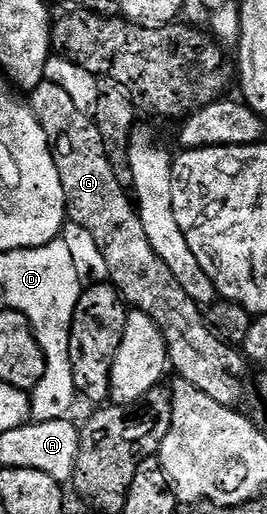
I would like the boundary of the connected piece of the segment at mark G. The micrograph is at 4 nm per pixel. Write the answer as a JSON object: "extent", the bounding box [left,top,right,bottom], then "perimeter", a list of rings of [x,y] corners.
{"extent":[30,80,250,408],"perimeter":[[[44,80],[42,83],[30,94],[30,107],[32,113],[38,118],[38,122],[42,126],[42,130],[46,130],[46,138],[48,139],[48,145],[52,148],[52,157],[54,162],[58,166],[58,178],[62,178],[62,190],[64,191],[64,207],[66,209],[66,216],[69,221],[78,226],[82,226],[82,229],[86,230],[90,234],[91,238],[94,238],[94,243],[98,246],[98,250],[101,251],[102,257],[106,260],[106,266],[108,267],[108,280],[113,288],[120,291],[120,295],[124,297],[125,305],[131,306],[135,311],[144,312],[149,315],[150,318],[157,323],[158,330],[164,335],[164,341],[168,344],[168,362],[171,371],[175,373],[177,377],[186,382],[190,382],[190,386],[198,386],[198,390],[202,390],[202,394],[208,395],[210,398],[214,398],[214,402],[222,402],[222,406],[227,408],[236,408],[240,406],[240,403],[248,396],[248,367],[250,367],[249,361],[246,359],[243,351],[239,347],[228,344],[225,340],[221,340],[219,336],[213,332],[211,326],[206,319],[206,312],[201,305],[194,302],[194,298],[190,298],[190,294],[186,294],[186,290],[182,290],[181,284],[178,282],[178,278],[174,278],[174,274],[170,274],[170,266],[166,266],[166,262],[162,262],[162,258],[158,258],[158,254],[154,254],[154,246],[150,246],[150,238],[146,238],[146,230],[142,230],[142,222],[140,221],[140,213],[136,211],[134,207],[134,200],[131,195],[125,190],[123,186],[118,182],[118,178],[114,174],[114,170],[110,166],[110,158],[106,154],[106,146],[102,142],[102,134],[98,134],[98,126],[95,119],[86,114],[82,114],[82,110],[78,110],[78,106],[74,106],[73,100],[70,98],[70,94],[66,94],[66,90],[62,90],[62,86],[54,86],[54,82]]]}

